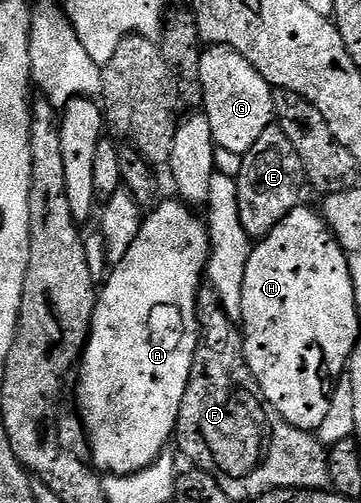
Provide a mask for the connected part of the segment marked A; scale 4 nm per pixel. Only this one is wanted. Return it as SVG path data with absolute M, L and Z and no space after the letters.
M163 199L143 219L142 229L130 251L123 261L113 265L114 273L103 288L101 285L90 340L76 376L76 408L86 433L88 456L102 474L130 476L147 468L167 451L166 443L169 440L171 443L175 435L180 406L200 347L198 294L210 262L210 230L207 221L203 217L201 220L190 204L173 199Z

